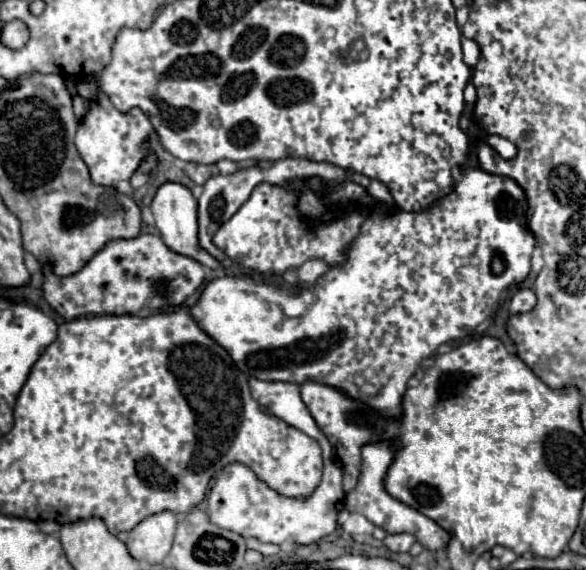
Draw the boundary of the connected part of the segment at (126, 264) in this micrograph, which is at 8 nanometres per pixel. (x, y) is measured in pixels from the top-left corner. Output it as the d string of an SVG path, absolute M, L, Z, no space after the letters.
M138 235L136 239L116 239L110 241L102 251L98 251L78 273L68 277L58 277L52 265L42 263L42 293L48 305L64 319L78 319L86 315L138 315L140 311L154 311L166 307L182 305L206 279L206 269L192 257L170 251L158 235Z

